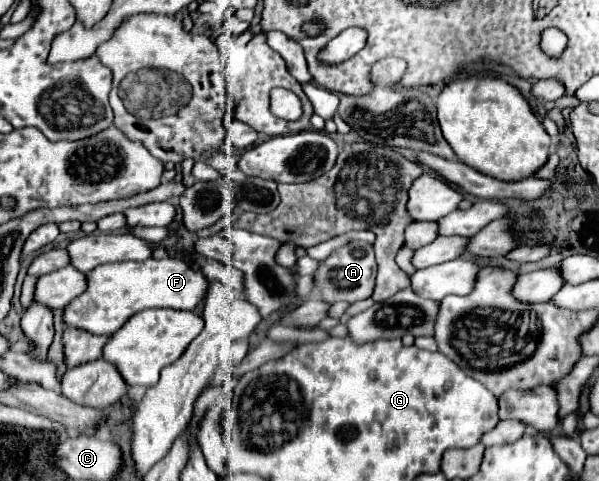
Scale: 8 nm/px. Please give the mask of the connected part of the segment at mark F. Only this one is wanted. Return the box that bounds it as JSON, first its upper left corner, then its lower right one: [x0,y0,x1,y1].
[64,255,208,335]

